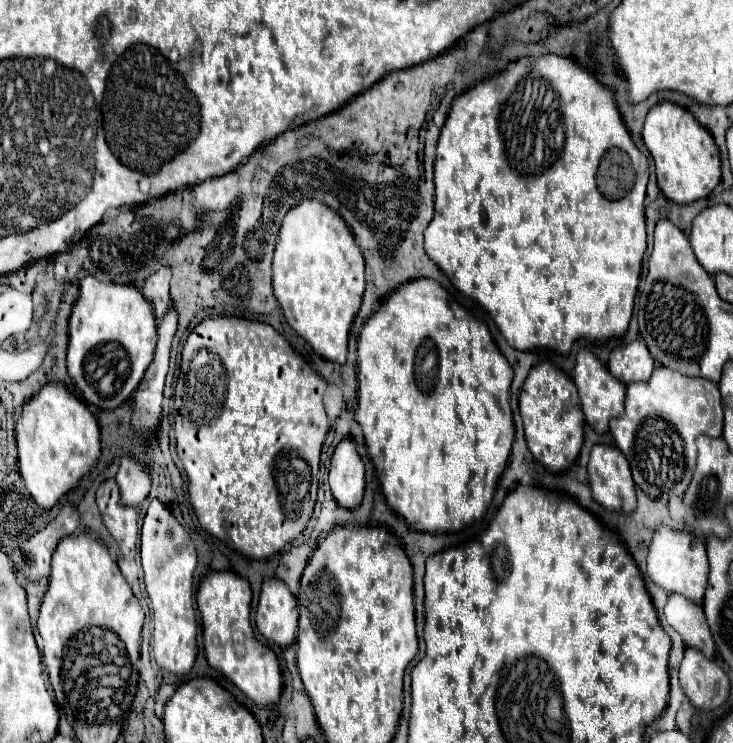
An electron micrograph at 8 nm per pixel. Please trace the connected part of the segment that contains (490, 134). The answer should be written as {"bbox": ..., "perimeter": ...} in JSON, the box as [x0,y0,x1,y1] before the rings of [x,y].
{"bbox":[425,54,649,356],"perimeter":[[[545,54],[539,58],[523,58],[519,62],[511,62],[499,76],[493,76],[457,96],[451,106],[437,142],[435,218],[425,230],[425,252],[447,274],[447,278],[459,292],[475,298],[491,314],[493,322],[501,330],[507,344],[511,344],[511,348],[525,352],[533,348],[549,348],[567,356],[573,342],[579,338],[587,338],[591,342],[621,338],[627,332],[631,320],[633,300],[641,276],[641,260],[647,248],[643,216],[647,176],[649,162],[633,144],[617,112],[611,90],[599,84],[587,70],[563,56]]]}

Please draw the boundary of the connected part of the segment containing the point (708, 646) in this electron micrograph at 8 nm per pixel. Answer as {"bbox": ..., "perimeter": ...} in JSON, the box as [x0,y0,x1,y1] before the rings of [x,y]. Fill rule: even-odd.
{"bbox":[665,594,715,658],"perimeter":[[[671,594],[665,606],[665,618],[681,634],[689,648],[697,648],[707,658],[715,656],[715,642],[705,620],[705,612],[699,604],[693,604],[685,596]]]}

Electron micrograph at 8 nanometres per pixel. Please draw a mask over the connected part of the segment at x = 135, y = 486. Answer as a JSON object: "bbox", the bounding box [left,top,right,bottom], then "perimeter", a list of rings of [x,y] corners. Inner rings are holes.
{"bbox":[115,456,151,508],"perimeter":[[[131,456],[121,458],[115,482],[121,492],[121,504],[133,508],[139,508],[143,504],[151,488],[151,476],[147,474],[145,464],[133,460]]]}

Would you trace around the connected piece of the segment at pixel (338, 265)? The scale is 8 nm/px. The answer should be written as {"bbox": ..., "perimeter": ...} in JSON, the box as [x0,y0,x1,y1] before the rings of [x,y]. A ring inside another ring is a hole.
{"bbox":[273,200,365,364],"perimeter":[[[303,200],[295,208],[287,212],[283,218],[283,226],[279,230],[275,258],[273,258],[273,288],[275,298],[281,304],[283,316],[287,324],[311,344],[311,348],[325,360],[345,364],[347,358],[347,338],[353,318],[363,300],[365,290],[365,266],[359,246],[347,224],[341,220],[339,214],[331,212],[325,204],[317,200]]]}

